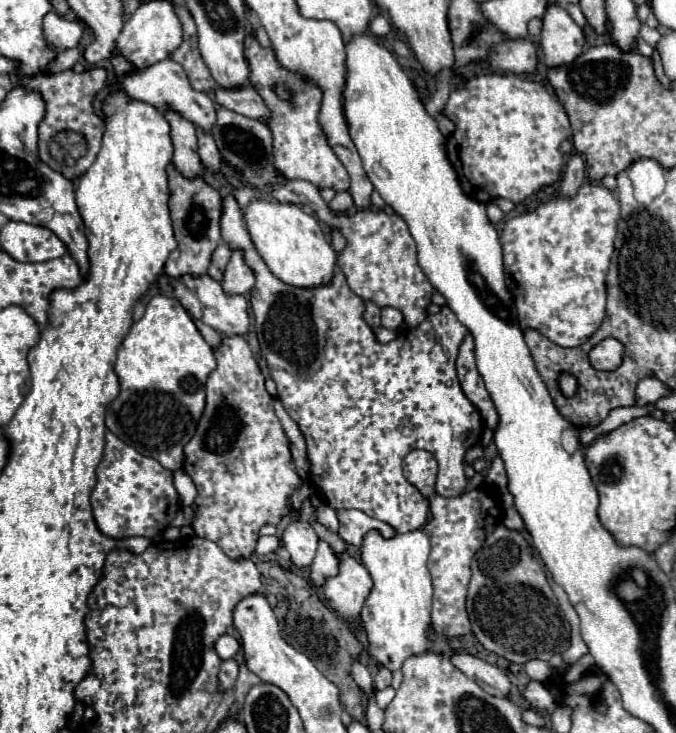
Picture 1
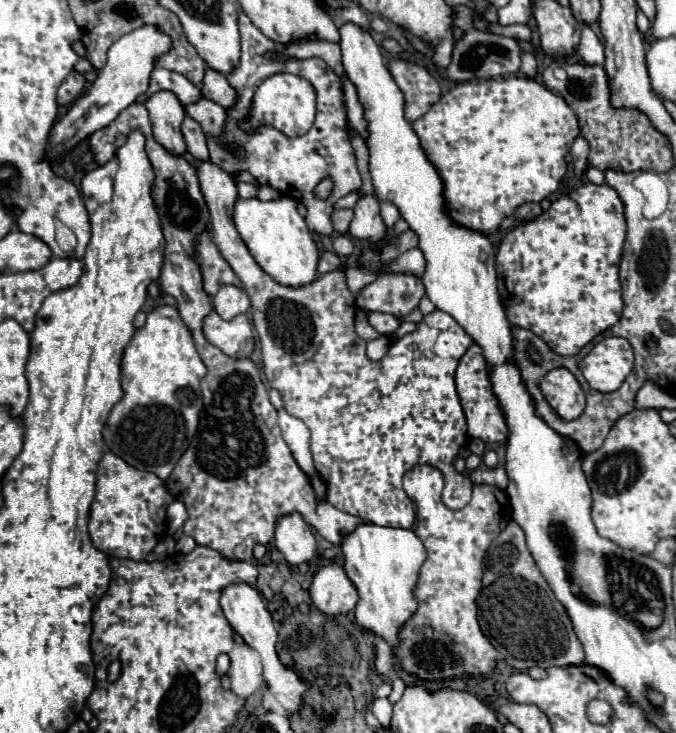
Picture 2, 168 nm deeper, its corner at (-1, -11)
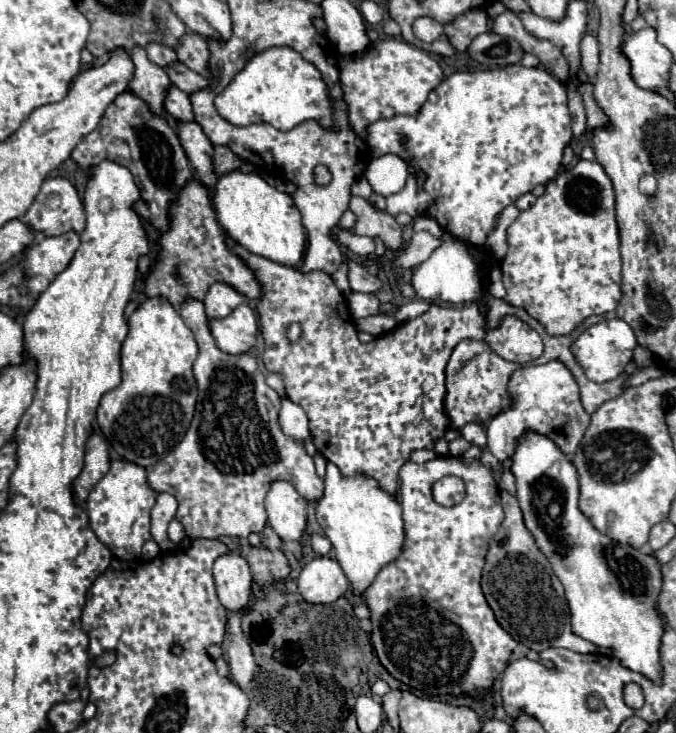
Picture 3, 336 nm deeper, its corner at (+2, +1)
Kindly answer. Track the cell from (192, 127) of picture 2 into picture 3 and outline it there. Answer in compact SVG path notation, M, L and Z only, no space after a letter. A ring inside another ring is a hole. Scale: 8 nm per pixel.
M173 84L167 90L163 106L175 120L183 120L183 122L191 122L193 120L193 110L191 110L189 96L185 92L179 92L179 88L175 88Z

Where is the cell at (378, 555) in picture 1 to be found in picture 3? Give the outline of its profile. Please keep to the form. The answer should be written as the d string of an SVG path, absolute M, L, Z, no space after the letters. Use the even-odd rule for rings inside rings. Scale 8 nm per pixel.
M327 462L323 484L325 488L323 496L317 500L315 516L333 544L335 558L353 584L353 592L359 596L375 580L377 572L401 554L405 540L401 504L393 494L385 492L377 480L363 474L355 474L351 478L343 476L331 462Z

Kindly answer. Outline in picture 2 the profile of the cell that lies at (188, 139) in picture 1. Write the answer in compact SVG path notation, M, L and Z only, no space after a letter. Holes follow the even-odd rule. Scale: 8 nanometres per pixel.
M156 92L144 106L150 112L154 140L158 140L158 144L162 144L168 152L178 152L178 156L184 156L186 142L182 140L180 126L186 110L178 98L172 92Z

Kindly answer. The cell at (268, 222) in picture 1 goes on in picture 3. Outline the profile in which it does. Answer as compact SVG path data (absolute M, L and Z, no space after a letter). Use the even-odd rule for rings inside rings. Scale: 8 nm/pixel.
M233 170L219 176L217 184L211 190L211 208L215 210L217 222L225 228L229 238L251 254L285 266L293 266L303 258L305 228L301 224L301 214L295 208L293 198L267 184L267 180L259 172Z

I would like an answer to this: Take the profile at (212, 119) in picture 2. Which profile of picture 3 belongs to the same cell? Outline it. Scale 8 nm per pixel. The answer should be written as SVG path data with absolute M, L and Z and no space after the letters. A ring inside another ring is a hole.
M175 62L175 64L167 66L165 72L167 72L171 84L177 86L179 90L187 92L187 94L191 94L195 90L201 90L201 88L207 88L207 84L209 84L209 80L205 76L189 70L183 62Z

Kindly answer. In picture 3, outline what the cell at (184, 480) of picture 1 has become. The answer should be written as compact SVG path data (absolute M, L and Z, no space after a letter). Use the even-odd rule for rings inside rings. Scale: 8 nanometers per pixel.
M157 494L157 502L151 510L151 538L159 544L161 552L175 552L177 544L167 538L167 526L175 518L177 500L171 494Z

